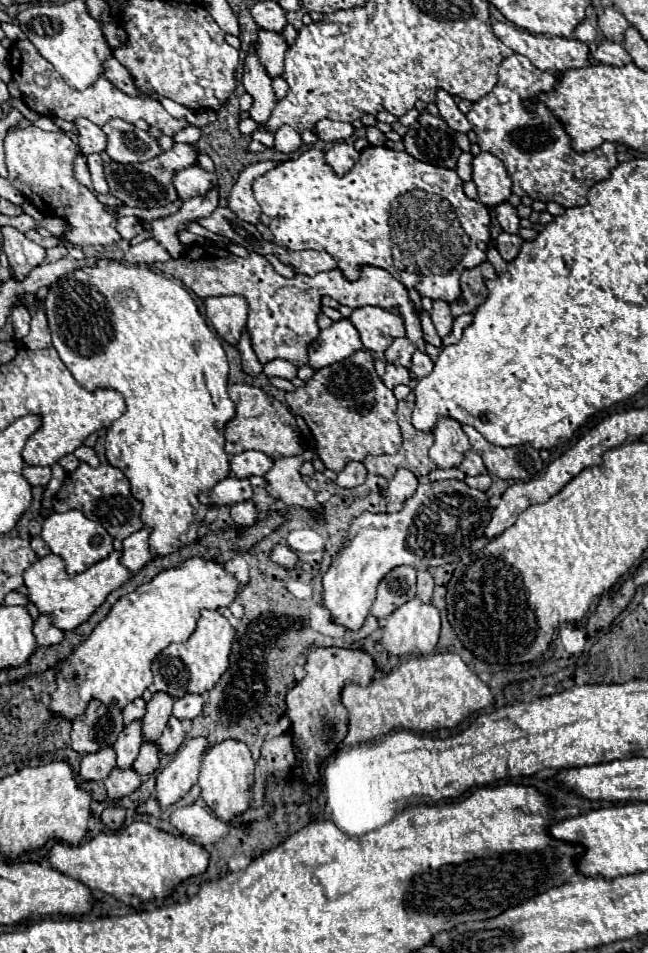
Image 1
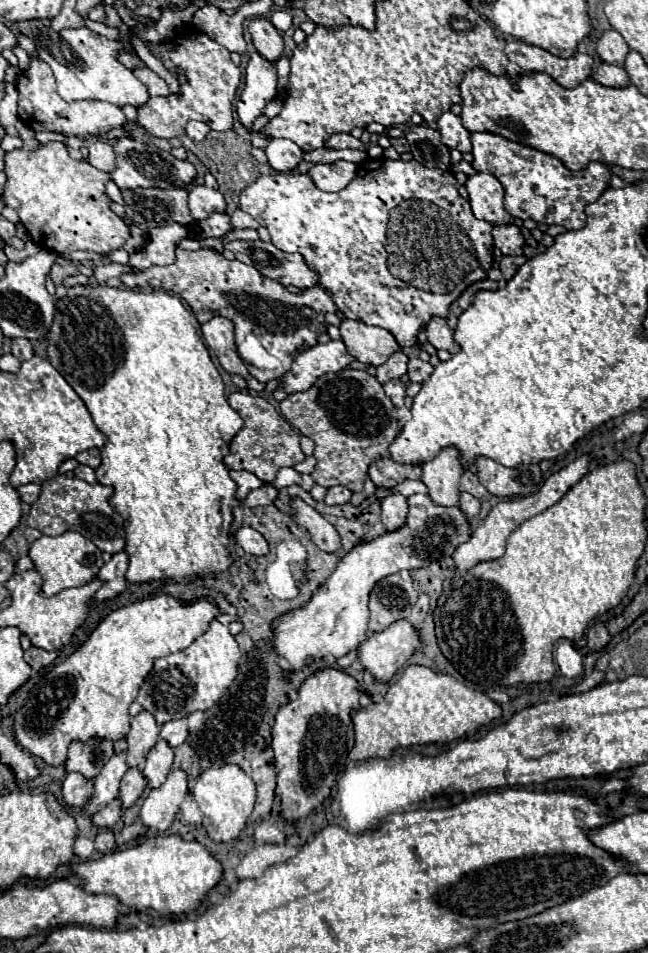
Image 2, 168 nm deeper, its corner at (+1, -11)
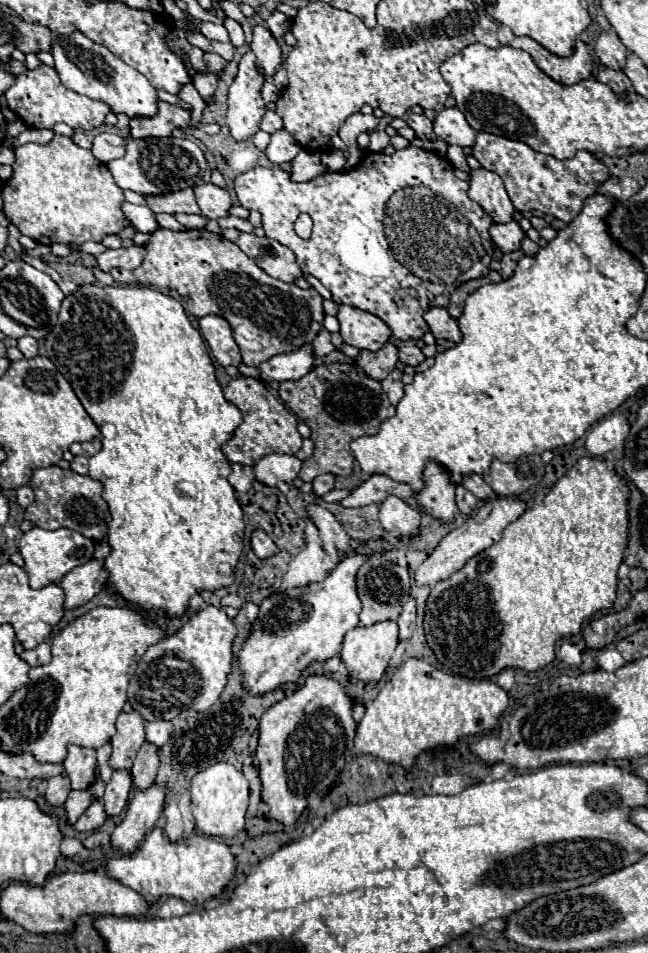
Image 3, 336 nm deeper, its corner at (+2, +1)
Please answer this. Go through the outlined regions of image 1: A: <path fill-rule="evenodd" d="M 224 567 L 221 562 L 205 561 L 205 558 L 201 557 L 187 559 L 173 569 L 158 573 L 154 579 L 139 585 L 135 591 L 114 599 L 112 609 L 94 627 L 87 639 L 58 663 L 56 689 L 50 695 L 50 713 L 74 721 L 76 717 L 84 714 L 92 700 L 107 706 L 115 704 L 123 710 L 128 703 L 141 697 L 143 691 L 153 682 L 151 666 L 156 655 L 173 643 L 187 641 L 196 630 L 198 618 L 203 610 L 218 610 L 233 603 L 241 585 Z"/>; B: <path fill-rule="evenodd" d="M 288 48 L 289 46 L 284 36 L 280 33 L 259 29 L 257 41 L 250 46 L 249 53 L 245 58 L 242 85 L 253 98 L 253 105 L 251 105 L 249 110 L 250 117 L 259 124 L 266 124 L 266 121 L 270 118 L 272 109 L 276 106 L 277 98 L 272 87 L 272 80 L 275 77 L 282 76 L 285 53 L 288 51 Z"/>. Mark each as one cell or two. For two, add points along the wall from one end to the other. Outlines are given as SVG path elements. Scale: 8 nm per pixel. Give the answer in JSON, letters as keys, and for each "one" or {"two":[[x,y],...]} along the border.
{"A":"one","B":{"two":[[255,44],[257,59],[271,80]]}}

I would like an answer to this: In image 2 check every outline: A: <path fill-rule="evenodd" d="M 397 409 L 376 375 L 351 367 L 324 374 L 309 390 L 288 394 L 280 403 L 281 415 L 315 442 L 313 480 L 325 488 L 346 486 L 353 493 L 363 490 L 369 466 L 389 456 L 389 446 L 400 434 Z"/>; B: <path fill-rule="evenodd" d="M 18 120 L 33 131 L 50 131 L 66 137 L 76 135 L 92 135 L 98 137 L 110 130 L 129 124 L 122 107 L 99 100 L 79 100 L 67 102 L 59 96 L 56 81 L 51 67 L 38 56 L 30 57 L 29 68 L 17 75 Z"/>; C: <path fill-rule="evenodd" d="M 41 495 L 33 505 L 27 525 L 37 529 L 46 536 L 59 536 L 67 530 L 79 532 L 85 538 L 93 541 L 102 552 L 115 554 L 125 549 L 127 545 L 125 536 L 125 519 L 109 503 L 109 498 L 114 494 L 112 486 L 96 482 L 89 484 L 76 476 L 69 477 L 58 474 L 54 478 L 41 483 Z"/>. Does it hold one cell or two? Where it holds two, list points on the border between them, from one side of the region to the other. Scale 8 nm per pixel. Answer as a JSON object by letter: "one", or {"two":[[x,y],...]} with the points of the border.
{"A":"one","B":"one","C":"one"}

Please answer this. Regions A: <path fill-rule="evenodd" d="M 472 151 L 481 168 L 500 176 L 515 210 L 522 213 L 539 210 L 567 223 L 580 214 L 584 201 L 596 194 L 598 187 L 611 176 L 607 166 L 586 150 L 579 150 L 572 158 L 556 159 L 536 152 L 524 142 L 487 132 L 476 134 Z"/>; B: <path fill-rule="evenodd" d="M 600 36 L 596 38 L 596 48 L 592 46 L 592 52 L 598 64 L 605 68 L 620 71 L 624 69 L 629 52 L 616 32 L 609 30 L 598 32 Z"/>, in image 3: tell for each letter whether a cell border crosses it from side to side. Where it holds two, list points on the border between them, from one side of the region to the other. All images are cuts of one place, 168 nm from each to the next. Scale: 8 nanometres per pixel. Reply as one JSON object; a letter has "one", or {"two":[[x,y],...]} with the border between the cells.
{"A":"one","B":"one"}

